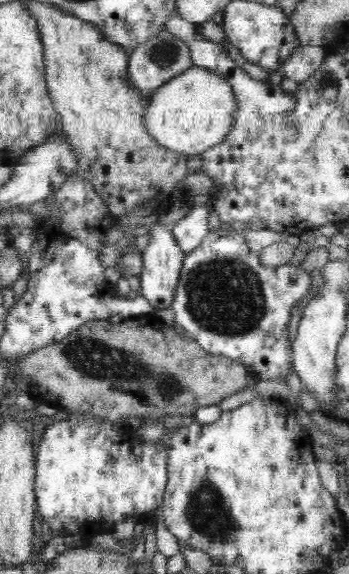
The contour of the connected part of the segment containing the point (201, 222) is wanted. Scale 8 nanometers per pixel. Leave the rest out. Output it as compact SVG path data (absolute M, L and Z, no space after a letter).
M208 205L191 207L183 218L171 226L174 239L184 254L200 246L206 234L210 232L208 228L209 210Z

